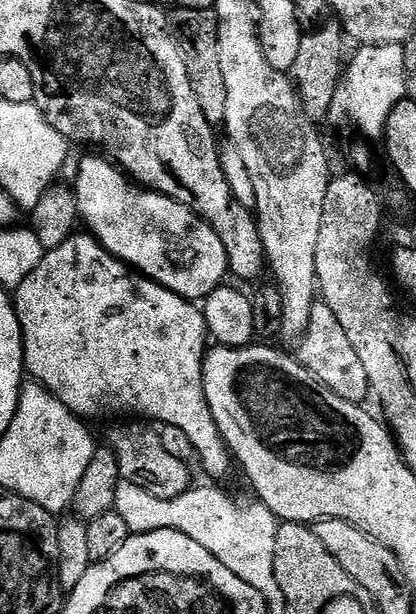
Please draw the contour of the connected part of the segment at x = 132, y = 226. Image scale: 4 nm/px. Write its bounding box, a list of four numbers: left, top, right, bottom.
[72,157,227,300]

